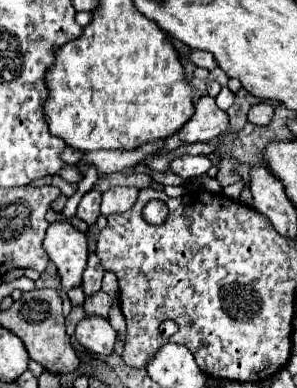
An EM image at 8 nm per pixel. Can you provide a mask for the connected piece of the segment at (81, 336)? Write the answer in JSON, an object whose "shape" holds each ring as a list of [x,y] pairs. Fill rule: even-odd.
{"shape":[[[86,315],[76,325],[76,339],[96,355],[110,355],[116,341],[116,331],[106,317]]]}

